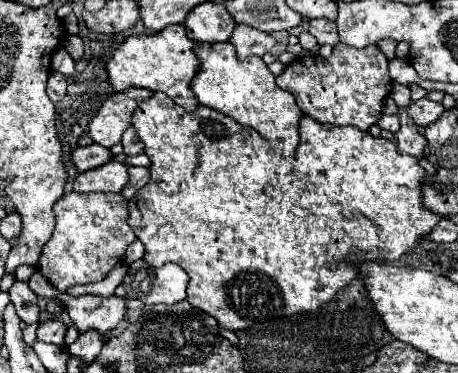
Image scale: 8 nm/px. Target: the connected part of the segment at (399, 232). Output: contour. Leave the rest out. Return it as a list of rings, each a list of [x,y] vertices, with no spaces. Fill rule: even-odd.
[[[236,25],[236,31],[232,33],[230,43],[204,43],[204,45],[198,43],[196,55],[200,59],[200,71],[198,71],[196,79],[192,79],[192,91],[196,93],[200,107],[194,113],[186,113],[180,105],[172,103],[172,99],[168,95],[154,93],[148,101],[144,101],[140,105],[140,109],[136,109],[136,113],[132,117],[132,125],[136,127],[140,139],[146,145],[144,153],[152,159],[150,183],[144,187],[146,189],[144,193],[136,193],[134,205],[130,205],[130,219],[128,219],[128,223],[132,223],[132,229],[136,231],[138,239],[146,247],[144,261],[152,267],[162,267],[166,263],[178,263],[190,277],[190,299],[188,301],[196,309],[212,315],[218,321],[218,325],[222,329],[228,329],[228,331],[248,329],[254,323],[254,319],[276,319],[276,317],[288,317],[288,315],[320,309],[324,303],[334,299],[334,295],[340,289],[346,289],[348,283],[352,279],[356,279],[358,267],[364,261],[376,261],[376,263],[388,261],[388,263],[392,263],[392,261],[400,259],[406,251],[412,251],[424,235],[430,235],[432,229],[436,227],[436,223],[442,219],[440,215],[428,211],[422,203],[422,183],[426,179],[426,171],[418,165],[418,159],[414,159],[410,155],[402,155],[394,141],[388,141],[388,139],[382,139],[382,137],[372,137],[370,133],[362,133],[356,127],[322,125],[322,123],[316,123],[310,117],[304,117],[304,113],[296,105],[294,95],[280,89],[274,83],[274,75],[268,71],[266,63],[260,59],[274,45],[276,45],[276,41],[274,41],[272,35],[268,35],[264,31],[256,31],[248,25]],[[344,191],[352,191],[352,201],[344,199],[346,197]]]

